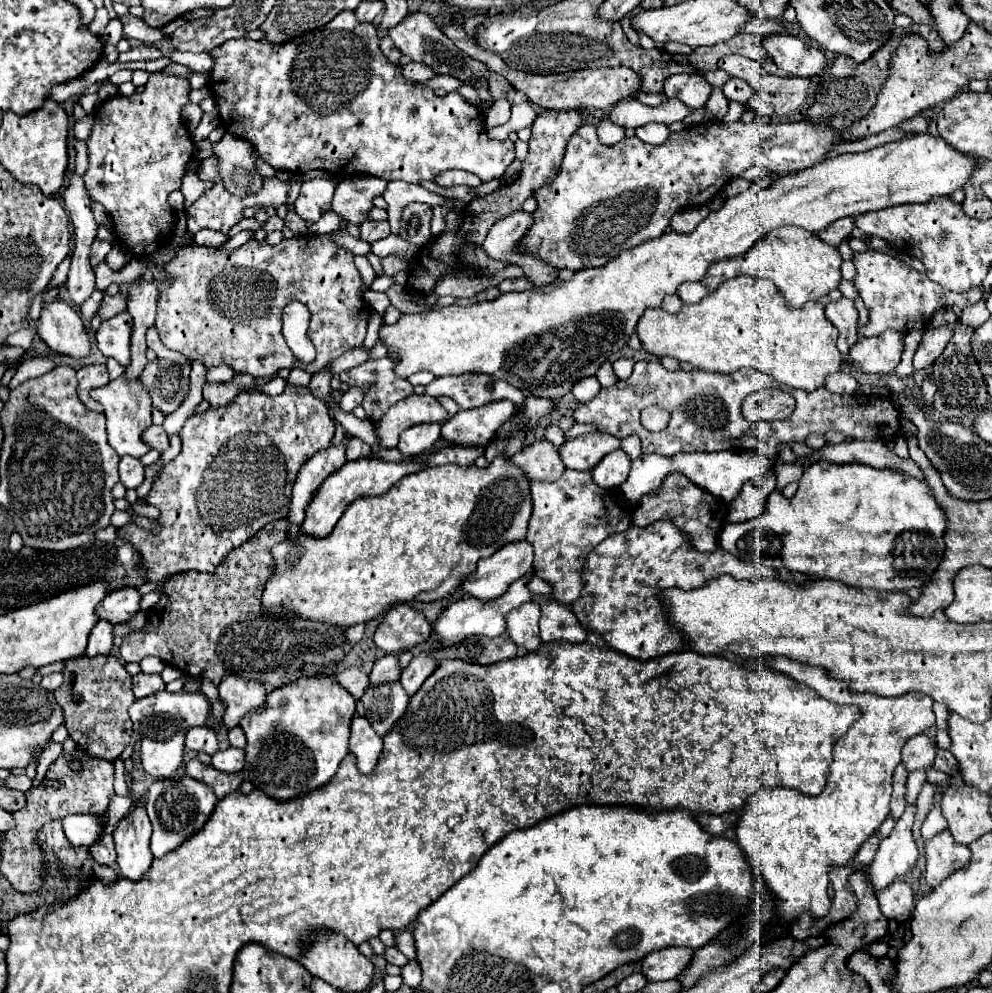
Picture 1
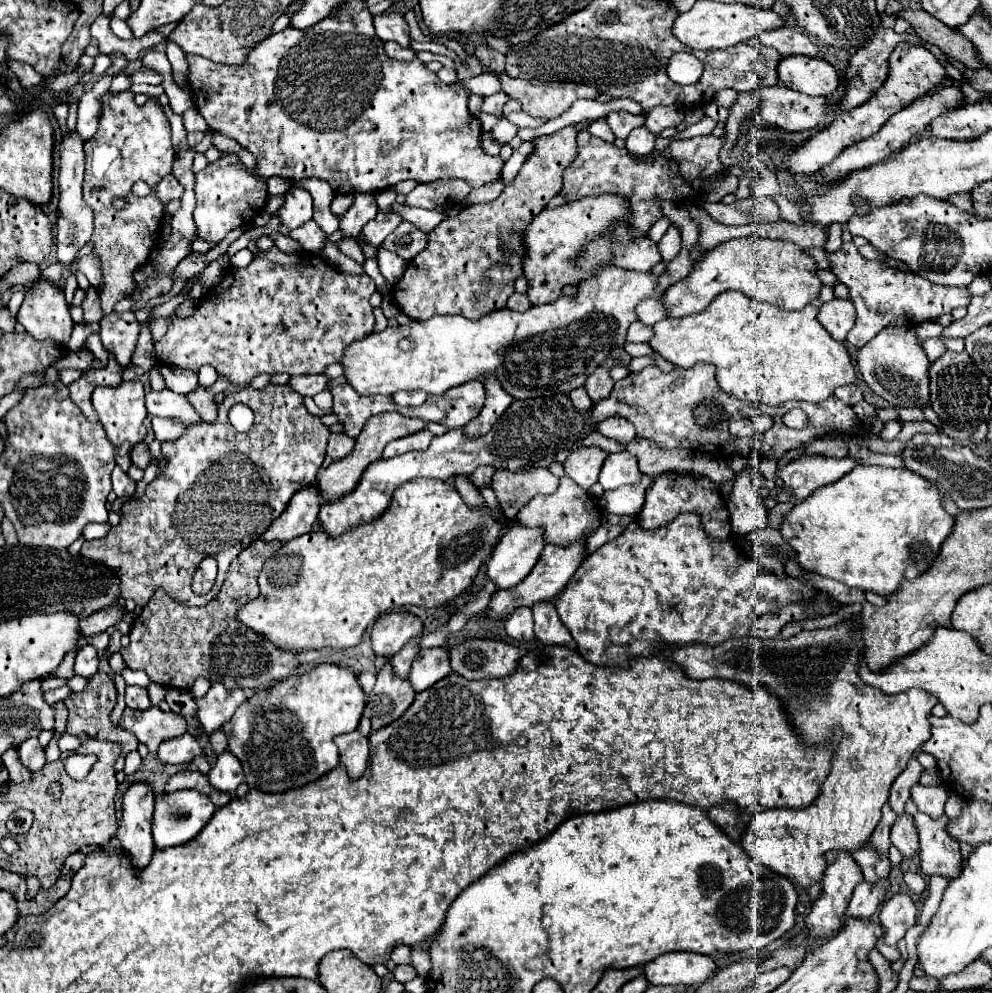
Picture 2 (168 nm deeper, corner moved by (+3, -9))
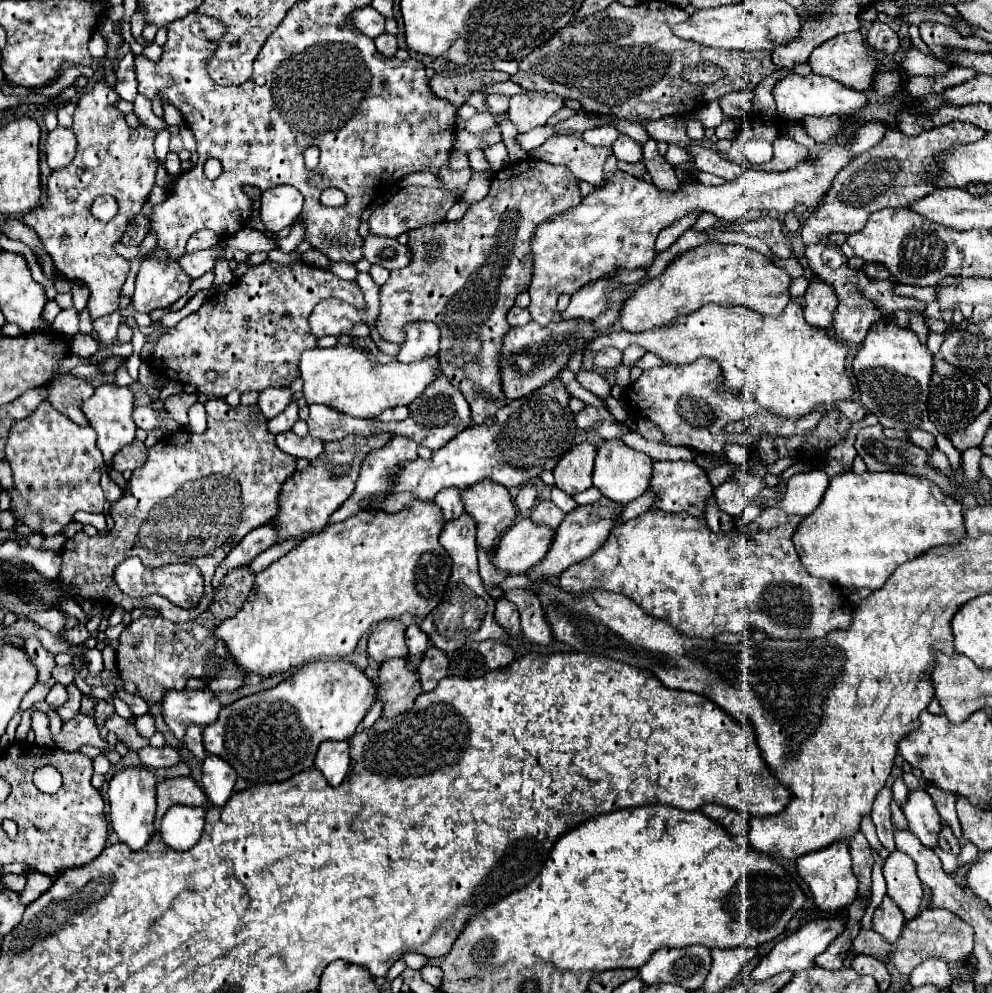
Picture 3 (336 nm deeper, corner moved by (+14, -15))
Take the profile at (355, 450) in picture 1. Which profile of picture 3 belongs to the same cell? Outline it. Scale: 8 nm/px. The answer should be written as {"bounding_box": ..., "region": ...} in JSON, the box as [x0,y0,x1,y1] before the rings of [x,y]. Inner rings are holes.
{"bounding_box":[276,431,324,459],"region":[[[286,431],[286,433],[278,433],[276,435],[276,445],[284,451],[284,453],[288,453],[288,455],[292,455],[292,457],[302,457],[302,459],[316,459],[320,453],[322,453],[322,449],[324,449],[324,443],[320,441],[320,439],[314,439],[314,437],[310,437],[310,435],[306,435],[306,437],[298,437],[298,435],[294,435],[292,431]]]}

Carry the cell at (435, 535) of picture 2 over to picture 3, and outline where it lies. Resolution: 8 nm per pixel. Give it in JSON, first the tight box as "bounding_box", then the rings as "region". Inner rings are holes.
{"bounding_box":[214,501,452,677],"region":[[[416,501],[410,509],[398,513],[360,511],[342,523],[328,525],[320,533],[304,537],[290,553],[258,573],[242,611],[222,621],[214,629],[214,637],[224,641],[230,657],[246,675],[272,677],[318,657],[342,659],[356,649],[362,635],[374,623],[398,619],[404,613],[426,617],[438,605],[452,565],[438,543],[442,527],[440,507],[434,501]]]}

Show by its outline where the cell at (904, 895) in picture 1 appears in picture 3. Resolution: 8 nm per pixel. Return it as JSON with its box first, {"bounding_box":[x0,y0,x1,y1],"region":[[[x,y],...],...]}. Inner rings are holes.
{"bounding_box":[872,895,904,943],"region":[[[888,895],[882,899],[880,907],[876,907],[874,911],[872,929],[880,933],[888,943],[894,943],[904,929],[904,915],[900,907]]]}

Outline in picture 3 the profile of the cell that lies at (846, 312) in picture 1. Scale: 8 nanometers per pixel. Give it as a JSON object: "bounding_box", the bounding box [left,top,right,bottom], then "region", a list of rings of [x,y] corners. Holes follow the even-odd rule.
{"bounding_box":[804,279,836,329],"region":[[[814,279],[804,293],[804,319],[820,329],[828,329],[832,323],[832,313],[836,309],[836,295],[828,283]]]}

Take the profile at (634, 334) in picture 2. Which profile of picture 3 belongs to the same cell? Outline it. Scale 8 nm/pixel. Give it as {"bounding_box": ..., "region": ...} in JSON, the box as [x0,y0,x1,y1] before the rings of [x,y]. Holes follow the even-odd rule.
{"bounding_box":[594,347,622,367],"region":[[[606,347],[602,351],[596,353],[594,357],[594,365],[596,367],[618,367],[622,363],[622,351],[614,349],[614,347]]]}

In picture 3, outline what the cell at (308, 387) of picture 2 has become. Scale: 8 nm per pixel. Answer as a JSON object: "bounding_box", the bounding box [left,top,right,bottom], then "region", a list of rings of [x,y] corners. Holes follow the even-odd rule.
{"bounding_box":[258,387,292,419],"region":[[[268,387],[266,391],[262,391],[258,395],[258,407],[260,407],[260,413],[266,417],[266,419],[272,419],[276,417],[278,413],[282,413],[288,403],[292,399],[292,391],[290,389],[280,389],[280,387]]]}

